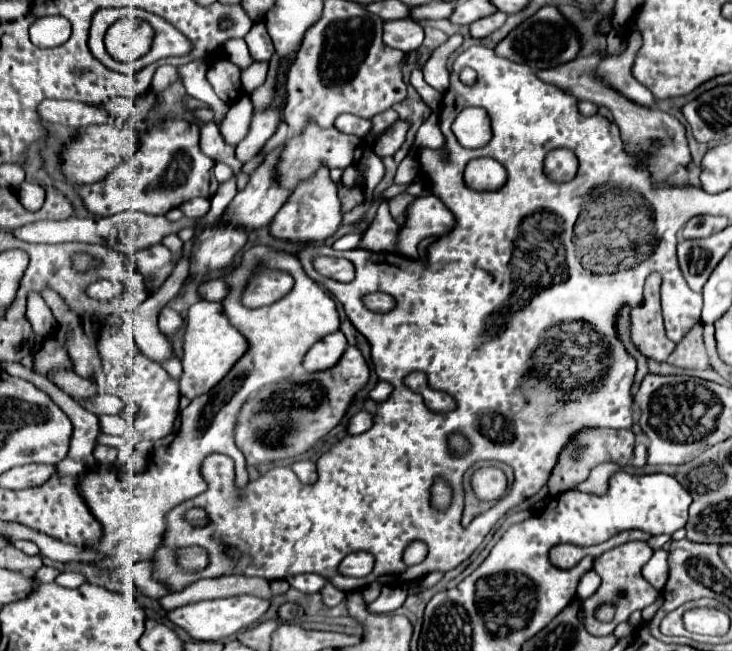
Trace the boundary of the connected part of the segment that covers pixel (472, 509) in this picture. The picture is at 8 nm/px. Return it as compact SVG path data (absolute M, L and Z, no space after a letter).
M470 470L466 472L464 476L464 490L466 490L466 506L464 506L464 516L462 516L462 524L468 526L470 520L474 520L476 514L484 512L490 508L490 502L482 502L476 498L476 494L472 492L472 486L470 486Z

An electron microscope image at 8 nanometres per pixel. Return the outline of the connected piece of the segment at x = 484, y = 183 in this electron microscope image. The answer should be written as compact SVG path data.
M476 158L466 166L464 178L474 190L498 190L506 182L506 170L492 158Z

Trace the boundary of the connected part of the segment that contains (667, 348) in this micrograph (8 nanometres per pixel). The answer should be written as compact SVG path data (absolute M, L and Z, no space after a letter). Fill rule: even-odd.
M652 273L646 279L640 306L630 310L630 340L646 356L656 362L666 362L674 350L674 342L666 338L660 312L661 276Z

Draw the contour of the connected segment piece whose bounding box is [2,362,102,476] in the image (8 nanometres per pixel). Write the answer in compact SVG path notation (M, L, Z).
M2 362L2 368L8 370L12 376L27 379L39 389L44 390L44 392L46 392L52 400L54 400L54 402L58 404L68 416L70 416L70 420L72 420L72 424L74 424L72 444L70 444L70 452L68 452L68 456L58 464L58 474L56 474L56 476L60 476L60 474L80 474L80 472L90 470L90 468L94 466L94 462L96 462L96 460L94 460L96 440L98 440L98 436L102 434L102 430L100 430L100 422L98 422L98 416L92 414L92 412L88 412L88 410L84 410L84 408L80 408L80 404L78 404L72 397L59 389L48 379L26 369L20 364L20 362Z

